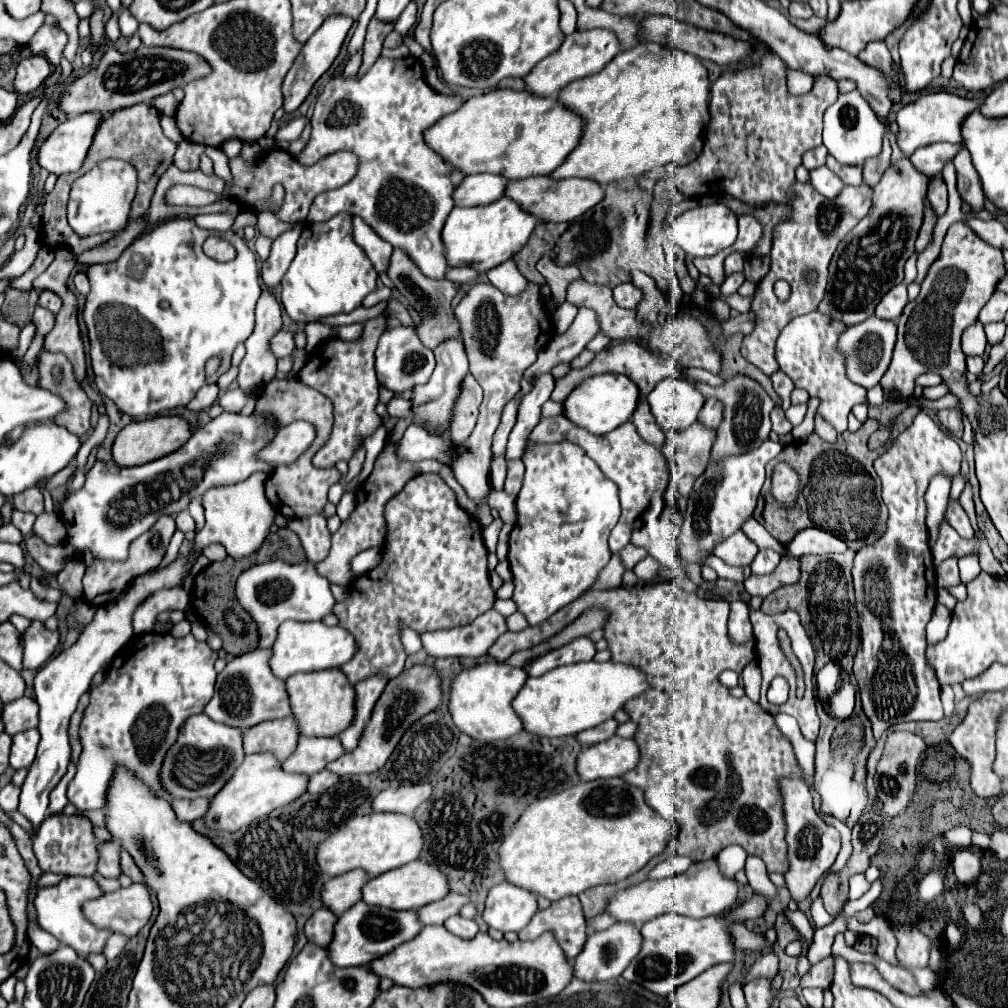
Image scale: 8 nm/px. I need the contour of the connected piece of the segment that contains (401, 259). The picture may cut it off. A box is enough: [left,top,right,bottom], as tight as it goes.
[387,248,461,350]

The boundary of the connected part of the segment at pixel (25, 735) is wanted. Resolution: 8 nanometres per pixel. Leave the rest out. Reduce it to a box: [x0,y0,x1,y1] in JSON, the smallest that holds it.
[9,730,39,768]

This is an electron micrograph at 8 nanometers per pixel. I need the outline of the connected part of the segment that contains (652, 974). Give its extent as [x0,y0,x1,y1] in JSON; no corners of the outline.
[623,914,735,996]

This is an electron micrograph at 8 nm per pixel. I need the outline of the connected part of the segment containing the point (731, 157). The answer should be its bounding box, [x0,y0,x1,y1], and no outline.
[675,54,837,204]

